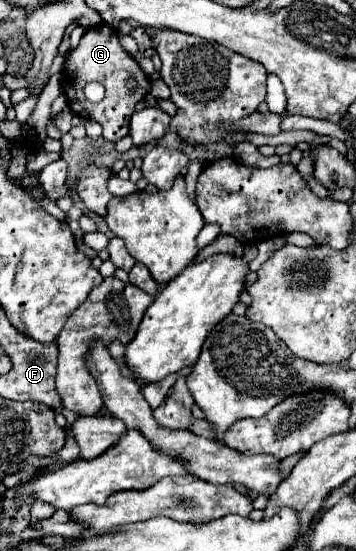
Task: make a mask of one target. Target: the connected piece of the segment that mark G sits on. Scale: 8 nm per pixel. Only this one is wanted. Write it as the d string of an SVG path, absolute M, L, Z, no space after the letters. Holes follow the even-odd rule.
M101 23L97 27L87 29L81 37L77 49L67 53L65 67L63 67L63 91L67 95L67 103L73 113L79 117L97 121L103 127L103 137L111 143L119 141L129 131L129 117L135 111L135 105L149 93L149 77L141 71L139 63L121 47L117 29ZM89 81L99 81L105 87L105 99L99 103L91 103L83 95L83 87ZM129 81L137 81L135 91L127 87Z

